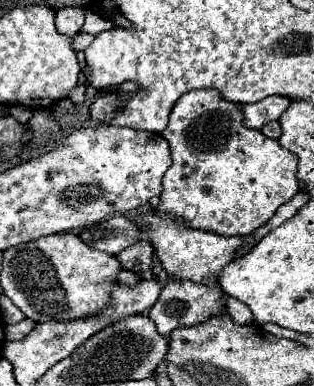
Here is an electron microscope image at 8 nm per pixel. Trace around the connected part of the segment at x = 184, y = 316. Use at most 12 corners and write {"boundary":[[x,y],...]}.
{"boundary":[[169,281],[149,309],[167,337],[221,313],[219,287]]}

